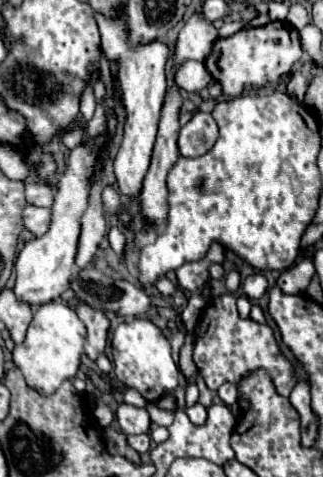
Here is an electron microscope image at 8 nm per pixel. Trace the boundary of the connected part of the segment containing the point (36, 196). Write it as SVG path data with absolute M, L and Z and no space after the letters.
M25 183L25 197L31 205L37 205L37 207L51 207L53 203L53 187L47 185L47 183Z

